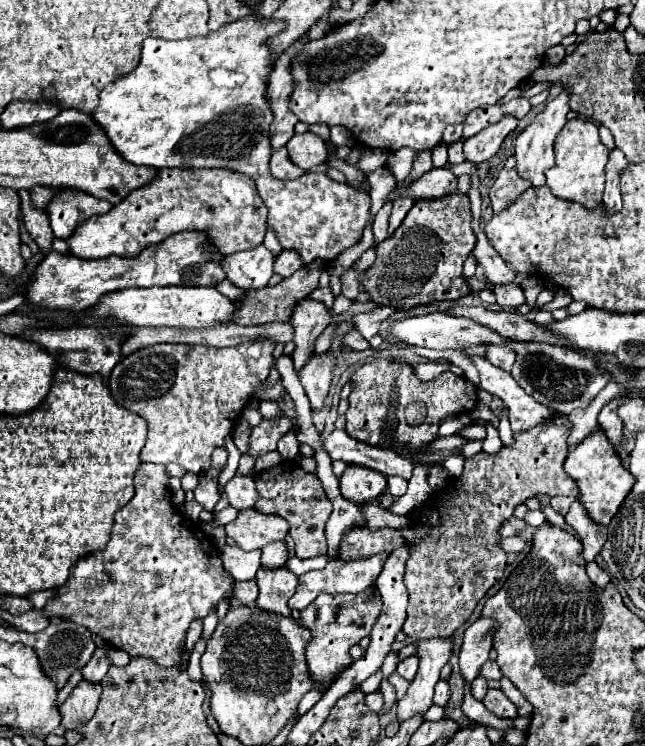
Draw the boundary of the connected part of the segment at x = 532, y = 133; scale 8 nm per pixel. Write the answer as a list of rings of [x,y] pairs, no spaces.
[[[560,91],[560,95],[554,99],[554,101],[548,101],[544,105],[544,111],[536,115],[536,119],[516,137],[516,171],[520,173],[520,177],[524,179],[530,179],[534,187],[540,187],[546,183],[546,177],[544,177],[544,171],[554,167],[554,139],[556,135],[560,133],[560,129],[564,127],[564,123],[568,121],[566,115],[568,115],[570,107],[568,107],[568,91]]]

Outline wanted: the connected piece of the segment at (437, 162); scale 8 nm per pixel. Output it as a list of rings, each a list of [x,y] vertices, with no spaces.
[[[438,143],[438,145],[432,149],[432,161],[434,161],[434,167],[442,167],[442,165],[448,161],[446,153],[448,153],[448,147],[442,145],[442,143]]]

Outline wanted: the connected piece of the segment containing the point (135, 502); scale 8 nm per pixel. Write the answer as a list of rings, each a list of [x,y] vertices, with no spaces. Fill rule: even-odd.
[[[142,463],[140,469],[136,471],[136,477],[134,477],[134,487],[136,487],[136,495],[114,515],[114,527],[112,527],[112,537],[108,541],[108,545],[102,549],[102,551],[96,551],[96,553],[90,553],[90,555],[84,555],[72,569],[70,569],[70,577],[66,581],[66,585],[62,587],[54,587],[54,597],[48,599],[48,603],[44,605],[42,613],[48,617],[48,619],[62,619],[62,621],[72,621],[72,623],[78,623],[78,625],[84,625],[90,629],[90,633],[102,637],[106,643],[110,643],[112,647],[116,649],[122,649],[126,651],[128,655],[142,655],[142,657],[152,657],[156,659],[156,663],[160,663],[162,667],[172,667],[180,661],[180,643],[186,639],[186,631],[188,631],[188,625],[194,617],[200,617],[204,619],[210,609],[216,607],[218,599],[224,597],[226,593],[232,595],[232,583],[234,579],[224,571],[222,567],[222,561],[220,557],[214,557],[214,545],[210,541],[210,537],[206,539],[204,533],[198,531],[196,525],[186,525],[186,519],[176,511],[176,507],[172,505],[172,493],[168,489],[168,481],[170,481],[170,475],[166,471],[166,465],[162,463]]]

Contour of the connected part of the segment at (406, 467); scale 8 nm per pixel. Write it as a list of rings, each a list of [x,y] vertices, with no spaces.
[[[342,429],[332,431],[326,439],[322,439],[322,443],[332,459],[340,459],[344,463],[354,463],[354,465],[364,465],[368,469],[380,471],[382,475],[400,475],[404,479],[412,477],[414,465],[406,457],[402,457],[400,453],[388,447],[378,447],[378,445],[356,441]]]

